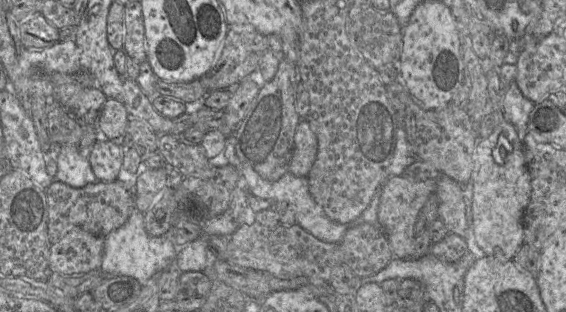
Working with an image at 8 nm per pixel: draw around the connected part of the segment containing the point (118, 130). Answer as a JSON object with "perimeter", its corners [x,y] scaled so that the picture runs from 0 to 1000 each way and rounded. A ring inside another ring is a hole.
{"perimeter":[[[191,314],[178,346],[168,404],[178,439],[210,455],[223,426],[226,385],[228,365],[219,337]]]}

